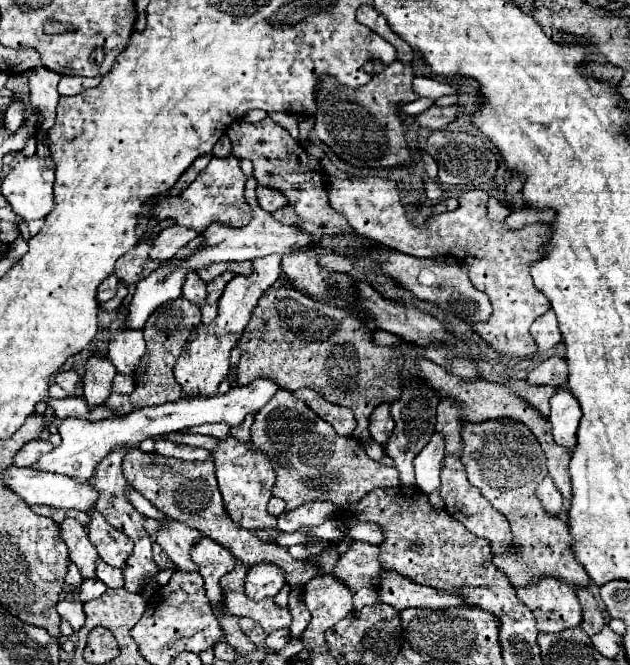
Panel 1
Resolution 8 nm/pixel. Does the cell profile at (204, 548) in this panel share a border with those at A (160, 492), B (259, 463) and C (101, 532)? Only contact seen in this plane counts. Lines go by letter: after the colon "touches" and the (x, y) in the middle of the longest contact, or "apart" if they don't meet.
A: touches (222, 546)
B: apart
C: apart

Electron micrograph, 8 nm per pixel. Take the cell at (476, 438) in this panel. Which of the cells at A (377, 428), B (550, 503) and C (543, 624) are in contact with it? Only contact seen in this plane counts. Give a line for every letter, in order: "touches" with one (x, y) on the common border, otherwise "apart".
A: apart
B: touches (540, 500)
C: touches (546, 578)

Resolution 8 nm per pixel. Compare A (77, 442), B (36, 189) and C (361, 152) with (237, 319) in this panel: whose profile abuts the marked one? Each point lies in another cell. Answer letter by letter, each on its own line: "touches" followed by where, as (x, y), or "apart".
A: touches (200, 395)
B: apart
C: apart

